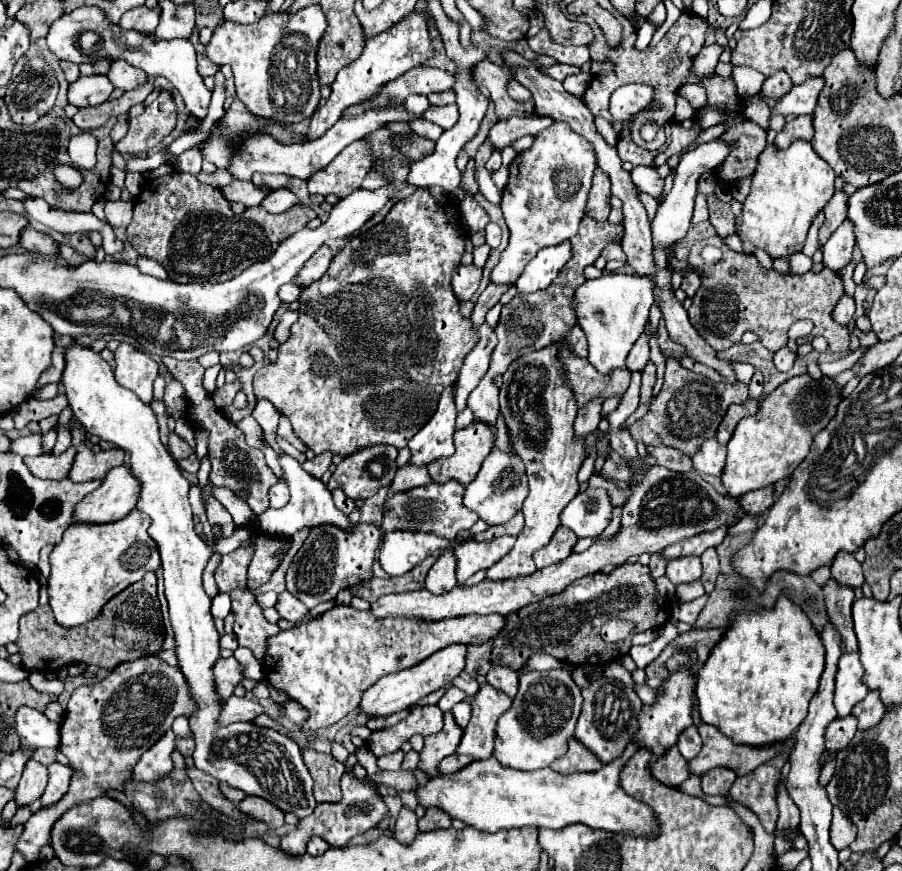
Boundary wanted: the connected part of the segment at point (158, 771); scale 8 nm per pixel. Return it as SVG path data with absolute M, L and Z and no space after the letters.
M168 731L156 745L152 745L136 763L134 767L134 781L136 783L158 783L160 779L168 777L174 769L172 765L172 751L174 751L174 733Z

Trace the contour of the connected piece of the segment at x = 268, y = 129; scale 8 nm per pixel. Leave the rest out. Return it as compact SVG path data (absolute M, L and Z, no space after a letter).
M234 97L232 99L232 105L224 111L224 117L218 121L218 125L214 123L212 129L210 129L210 135L206 141L202 141L198 145L200 153L202 153L202 159L214 163L218 169L230 169L230 161L234 159L234 153L240 153L240 145L242 145L242 139L250 137L250 135L272 135L276 141L280 141L282 145L290 145L290 143L304 143L308 141L306 133L292 133L288 129L288 125L284 125L282 121L274 121L274 119L266 119L266 117L258 117L254 113L250 113L246 109L246 105Z

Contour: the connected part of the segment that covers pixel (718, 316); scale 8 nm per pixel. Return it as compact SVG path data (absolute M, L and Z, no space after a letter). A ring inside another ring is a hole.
M718 235L694 243L688 255L688 263L700 271L702 281L700 289L692 297L688 317L710 347L718 351L728 349L732 343L738 343L746 331L752 331L760 337L760 343L766 349L776 351L788 343L788 325L798 319L810 319L814 323L814 331L804 341L812 341L816 335L824 335L832 353L850 351L850 329L836 325L830 317L834 305L844 295L844 283L838 273L826 267L822 273L808 271L804 275L762 269L754 255L732 251ZM708 247L720 249L720 257L712 263L706 261Z

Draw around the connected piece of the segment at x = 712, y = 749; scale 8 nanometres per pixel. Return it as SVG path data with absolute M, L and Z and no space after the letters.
M700 721L700 725L698 725L698 733L700 733L700 737L702 737L704 745L702 745L700 755L688 763L692 775L704 775L708 769L714 769L714 767L728 767L728 769L736 771L736 775L746 775L746 773L750 773L752 769L756 769L756 767L760 767L762 763L766 763L766 761L770 761L772 757L776 757L778 753L782 753L782 751L792 753L794 745L796 745L796 739L794 739L794 737L790 737L790 739L786 739L786 741L782 741L782 743L762 745L762 747L736 745L736 743L732 743L726 735L722 735L718 727L708 725L708 723L704 723L704 721Z

